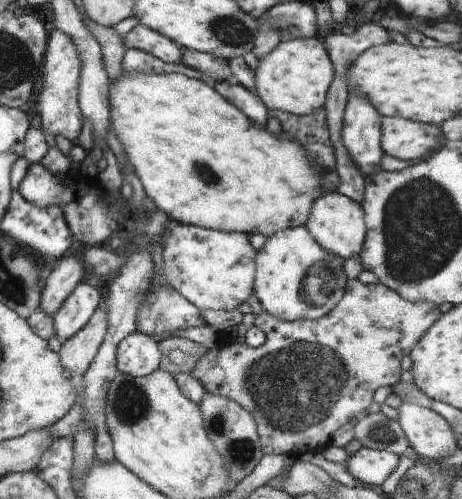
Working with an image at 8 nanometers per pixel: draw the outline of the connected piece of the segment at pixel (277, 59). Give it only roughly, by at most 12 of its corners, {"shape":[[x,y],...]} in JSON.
{"shape":[[322,38],[281,40],[255,93],[297,116],[324,108],[333,66]]}

